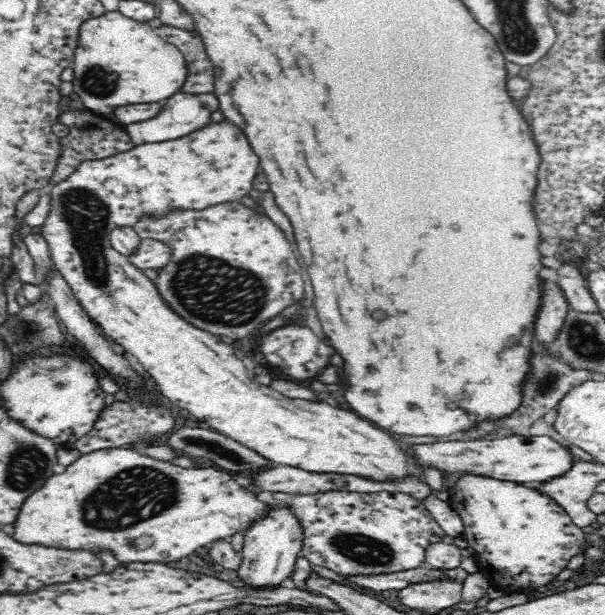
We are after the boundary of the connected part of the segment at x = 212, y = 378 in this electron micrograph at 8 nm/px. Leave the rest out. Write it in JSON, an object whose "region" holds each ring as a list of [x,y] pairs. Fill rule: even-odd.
{"region":[[[220,121],[220,123],[210,123],[206,127],[202,127],[200,131],[194,131],[192,135],[186,135],[182,139],[174,139],[174,141],[166,141],[166,143],[148,143],[148,145],[142,145],[142,147],[134,147],[132,151],[122,152],[118,155],[112,155],[106,159],[92,159],[92,161],[84,161],[76,167],[76,171],[72,171],[72,175],[61,183],[51,184],[46,191],[52,196],[51,208],[49,211],[46,222],[40,228],[40,234],[44,236],[44,241],[48,243],[50,254],[52,255],[53,267],[64,276],[64,279],[68,282],[72,293],[75,294],[76,299],[81,303],[83,309],[87,312],[87,315],[92,319],[92,322],[96,326],[100,326],[104,335],[122,345],[125,353],[130,353],[136,357],[136,361],[144,367],[146,371],[154,378],[156,385],[159,385],[162,393],[172,402],[176,403],[178,407],[187,409],[194,417],[197,417],[200,421],[204,421],[206,425],[210,425],[211,429],[219,431],[221,434],[234,439],[238,443],[257,451],[262,457],[280,463],[281,466],[298,467],[300,469],[314,472],[314,473],[348,473],[348,475],[357,475],[358,477],[364,477],[364,479],[372,479],[372,481],[392,481],[392,479],[402,479],[406,475],[412,475],[408,471],[408,453],[398,445],[396,439],[392,439],[388,433],[384,433],[382,429],[370,425],[366,419],[350,413],[350,411],[344,411],[344,409],[338,409],[338,407],[332,407],[326,401],[312,401],[311,399],[290,399],[285,395],[282,395],[279,391],[272,389],[268,385],[260,384],[254,376],[254,368],[256,363],[250,358],[244,355],[240,349],[234,349],[232,345],[228,345],[216,335],[210,335],[208,331],[198,329],[198,327],[192,327],[190,323],[180,319],[160,297],[155,283],[148,279],[142,272],[142,269],[137,269],[132,264],[128,263],[127,257],[115,251],[110,244],[109,233],[118,226],[133,227],[142,219],[142,213],[152,213],[152,215],[162,215],[170,209],[206,209],[210,205],[216,205],[216,203],[226,203],[226,201],[236,201],[244,195],[248,195],[248,191],[252,189],[252,183],[254,183],[254,177],[258,173],[258,159],[256,159],[256,153],[252,151],[246,135],[234,125],[234,123],[228,123],[228,121]]]}

